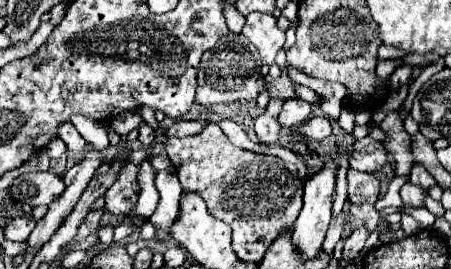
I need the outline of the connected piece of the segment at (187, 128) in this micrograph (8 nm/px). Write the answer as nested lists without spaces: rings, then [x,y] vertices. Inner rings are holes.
[[[191,120],[191,122],[175,122],[169,130],[167,130],[167,138],[181,138],[181,136],[195,136],[199,134],[209,122],[205,120]]]

